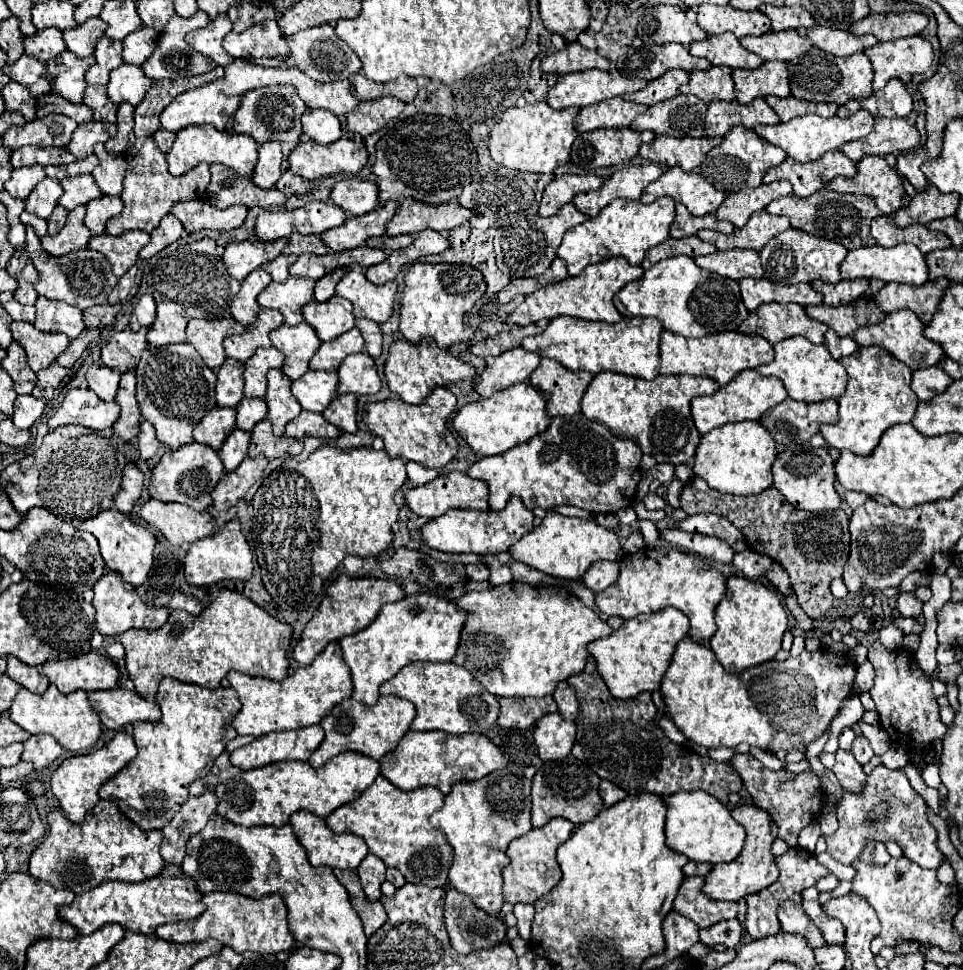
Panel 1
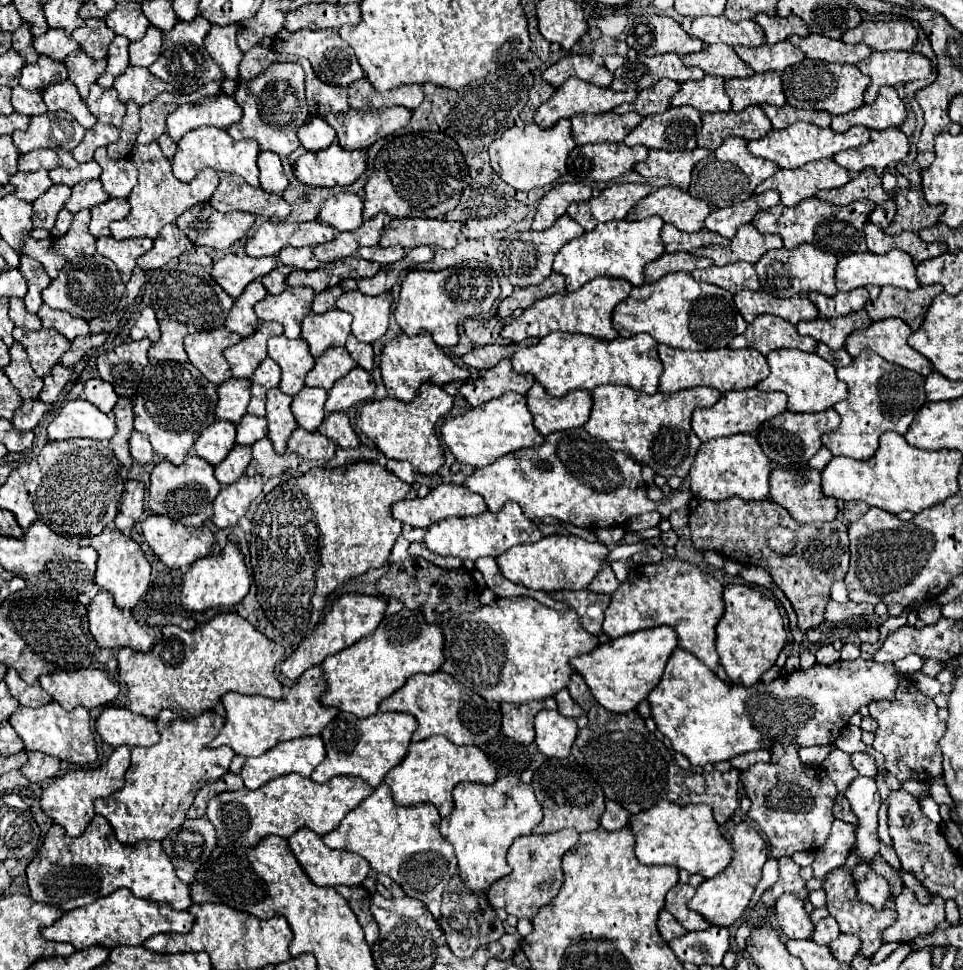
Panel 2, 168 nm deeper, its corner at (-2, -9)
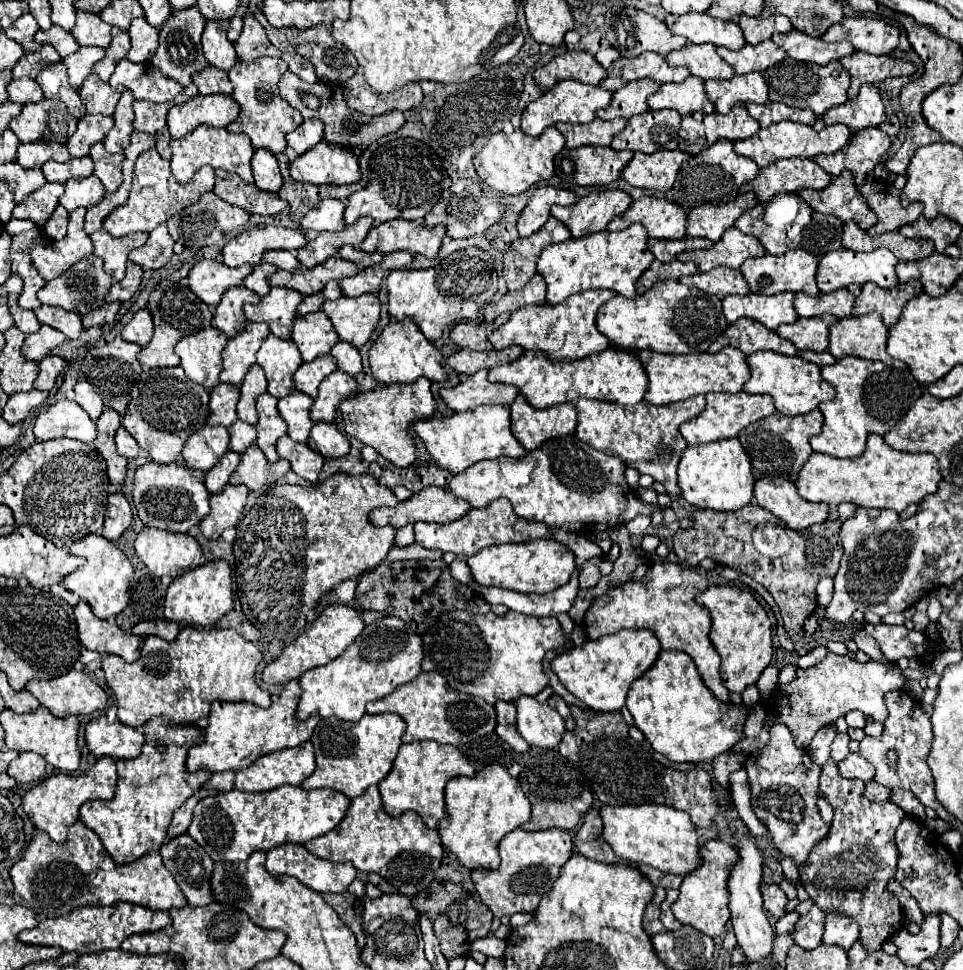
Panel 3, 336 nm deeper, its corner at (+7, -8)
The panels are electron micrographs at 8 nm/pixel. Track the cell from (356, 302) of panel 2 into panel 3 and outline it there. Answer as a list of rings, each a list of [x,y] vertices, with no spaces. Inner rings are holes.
[[[342,295],[336,301],[326,301],[322,311],[332,321],[338,337],[360,349],[370,339],[380,319],[380,301],[376,295],[356,299]]]

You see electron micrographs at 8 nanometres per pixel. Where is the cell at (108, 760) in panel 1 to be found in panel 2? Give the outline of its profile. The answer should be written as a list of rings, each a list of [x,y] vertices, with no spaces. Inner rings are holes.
[[[117,748],[111,758],[99,766],[99,768],[75,768],[69,770],[63,776],[57,776],[49,788],[41,796],[41,808],[55,820],[55,824],[61,824],[67,832],[67,836],[75,838],[79,836],[87,824],[95,816],[95,806],[93,802],[101,796],[111,796],[119,788],[123,788],[123,776],[131,764],[131,750],[129,748]]]

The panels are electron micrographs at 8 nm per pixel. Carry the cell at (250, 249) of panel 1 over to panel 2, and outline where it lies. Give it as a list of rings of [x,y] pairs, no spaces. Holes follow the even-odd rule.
[[[227,254],[213,264],[211,274],[229,296],[239,298],[239,294],[245,290],[249,282],[269,274],[273,268],[277,268],[277,264],[279,264],[277,256],[251,258],[251,256]]]

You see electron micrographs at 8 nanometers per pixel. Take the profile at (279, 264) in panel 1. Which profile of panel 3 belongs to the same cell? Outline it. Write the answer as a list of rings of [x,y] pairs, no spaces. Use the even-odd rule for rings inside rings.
[[[262,261],[262,263],[258,263],[258,267],[254,267],[252,273],[244,279],[244,285],[246,285],[250,291],[254,291],[254,293],[258,293],[260,297],[264,297],[264,295],[268,295],[268,291],[270,291],[268,279],[270,279],[270,275],[274,275],[274,273],[276,273],[276,267],[270,265],[270,263],[266,263],[266,261]]]

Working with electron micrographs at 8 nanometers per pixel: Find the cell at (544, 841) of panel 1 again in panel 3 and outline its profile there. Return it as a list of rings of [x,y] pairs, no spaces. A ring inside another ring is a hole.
[[[514,829],[500,841],[500,867],[494,871],[478,869],[472,871],[472,881],[482,903],[494,913],[494,917],[514,915],[514,913],[534,913],[542,895],[548,893],[560,875],[562,865],[572,857],[574,845],[572,837],[564,829],[546,831],[522,831]]]

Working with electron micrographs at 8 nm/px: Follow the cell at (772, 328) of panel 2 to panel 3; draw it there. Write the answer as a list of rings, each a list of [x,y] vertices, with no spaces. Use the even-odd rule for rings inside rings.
[[[746,317],[738,319],[734,325],[728,325],[724,335],[728,337],[728,345],[740,349],[744,355],[752,355],[754,351],[776,351],[782,355],[798,353],[788,339],[778,337],[776,331],[770,331],[762,323]]]

